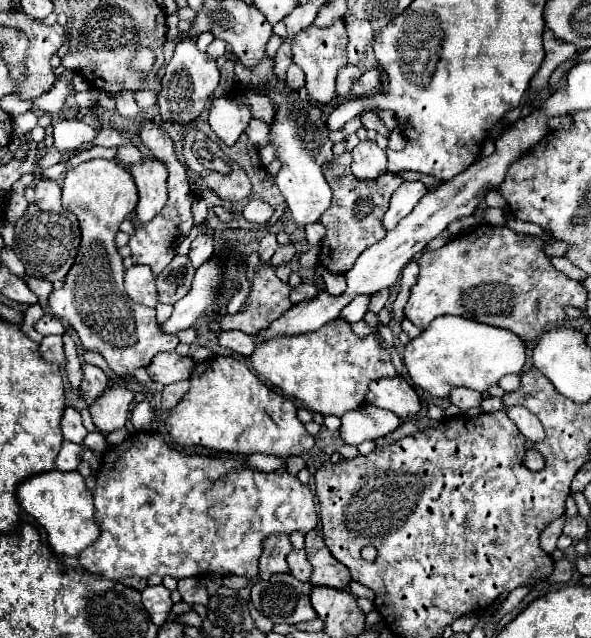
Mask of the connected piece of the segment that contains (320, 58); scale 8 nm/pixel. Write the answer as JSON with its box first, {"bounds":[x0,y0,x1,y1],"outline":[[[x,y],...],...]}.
{"bounds":[292,19,348,105],"outline":[[[336,19],[330,27],[324,27],[324,29],[310,25],[294,37],[294,41],[292,41],[292,63],[296,63],[306,73],[306,89],[314,101],[326,105],[336,95],[334,83],[336,83],[338,69],[348,63],[346,43],[348,43],[348,37],[346,37],[344,19]]]}

